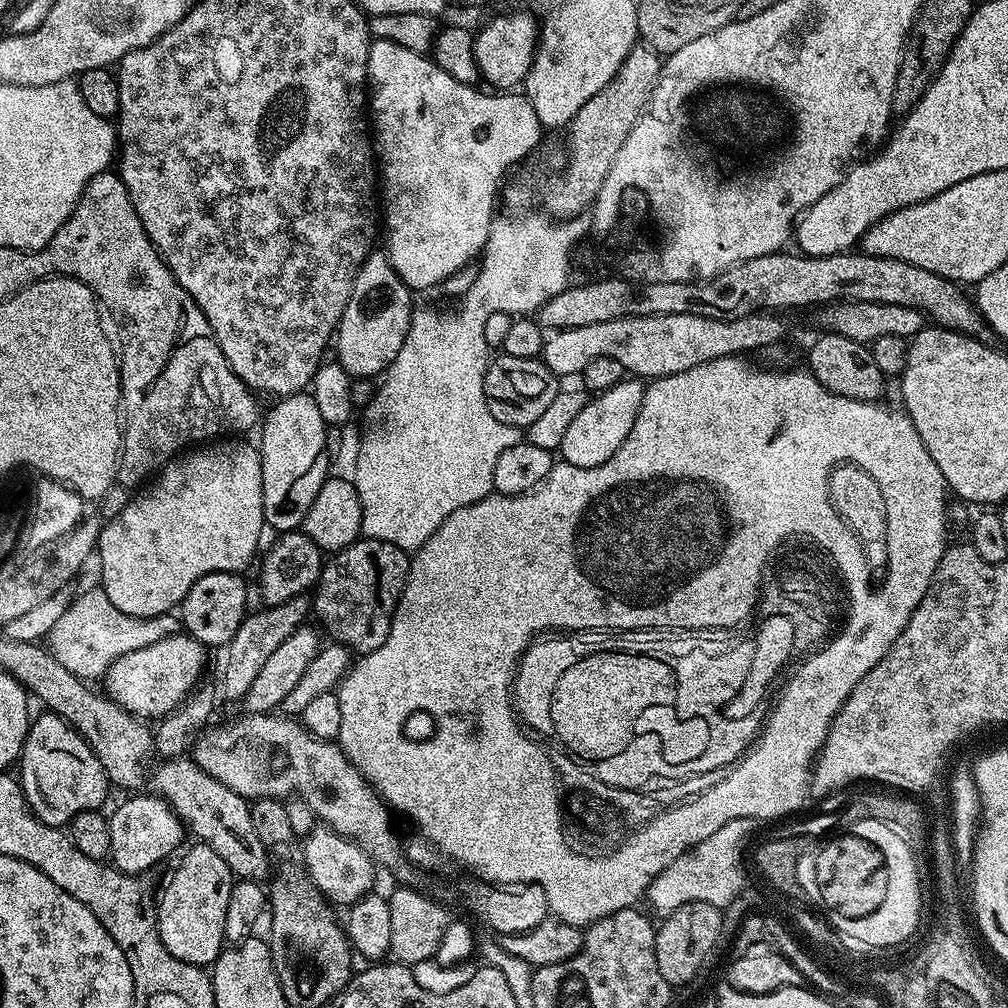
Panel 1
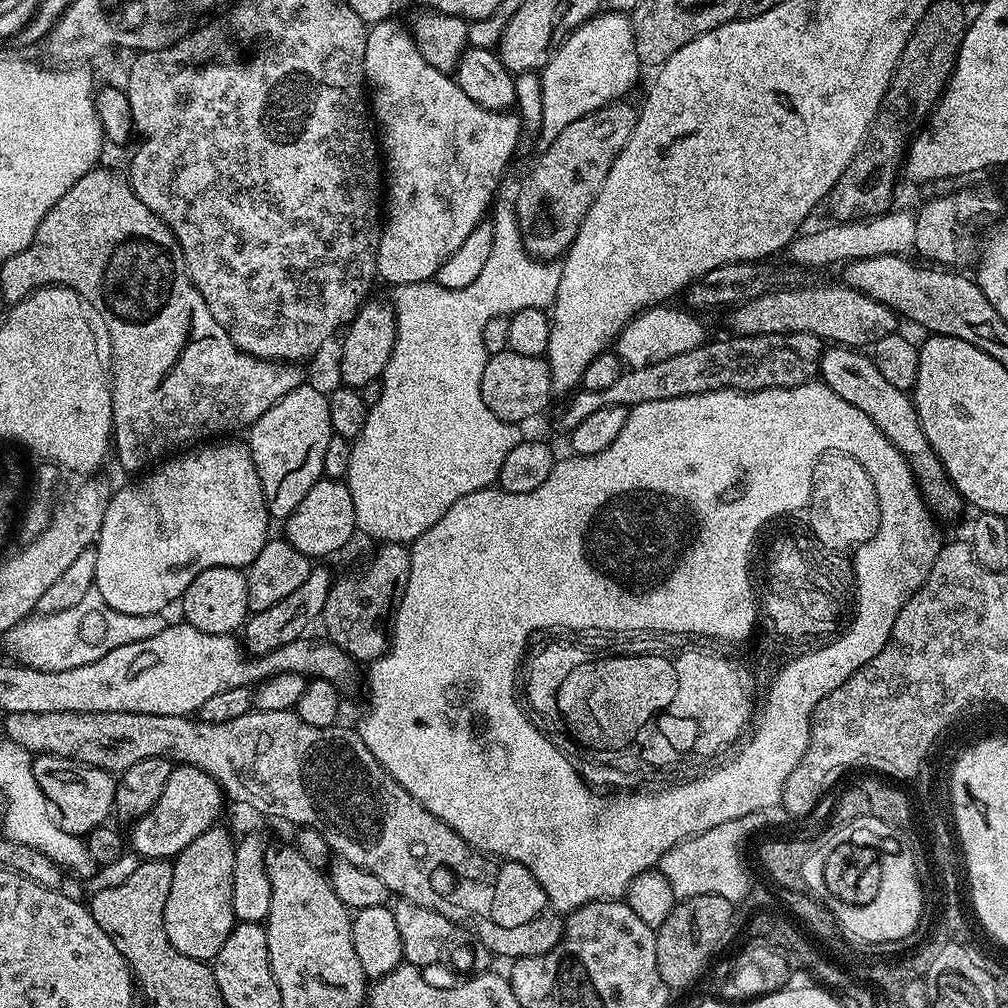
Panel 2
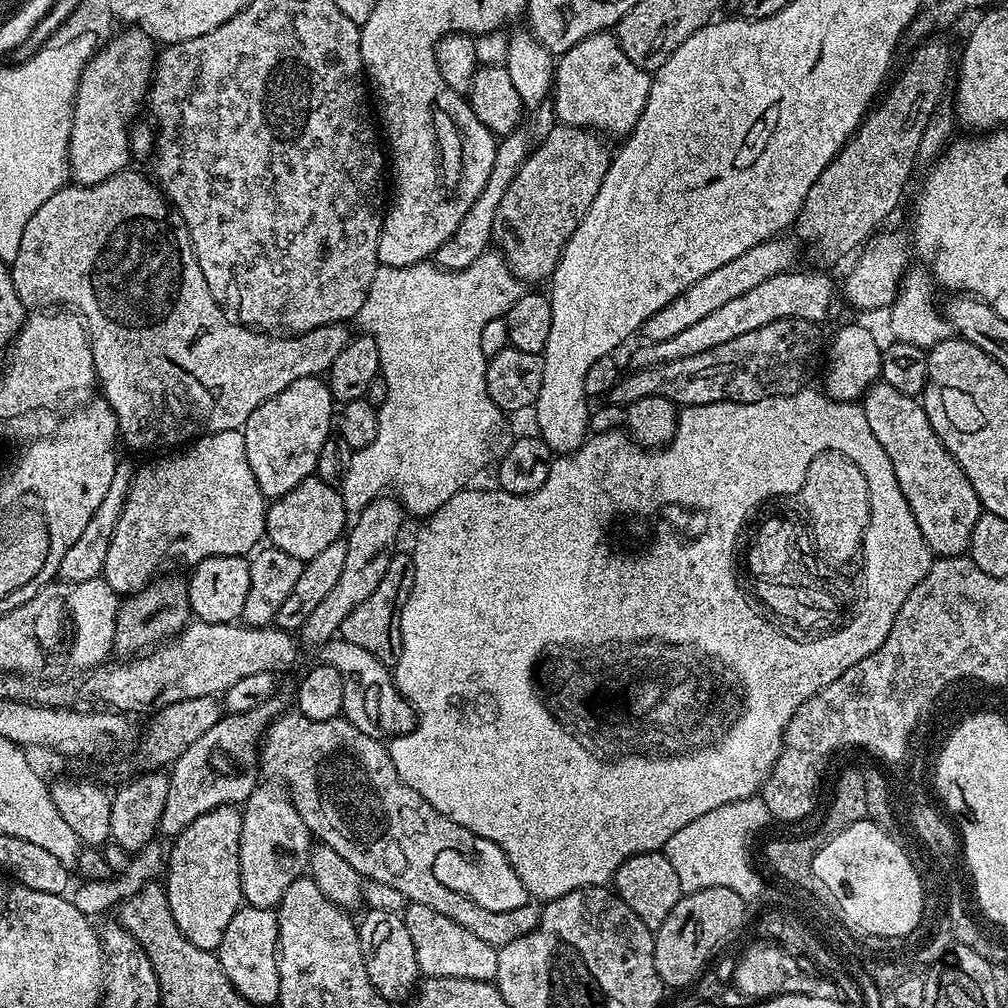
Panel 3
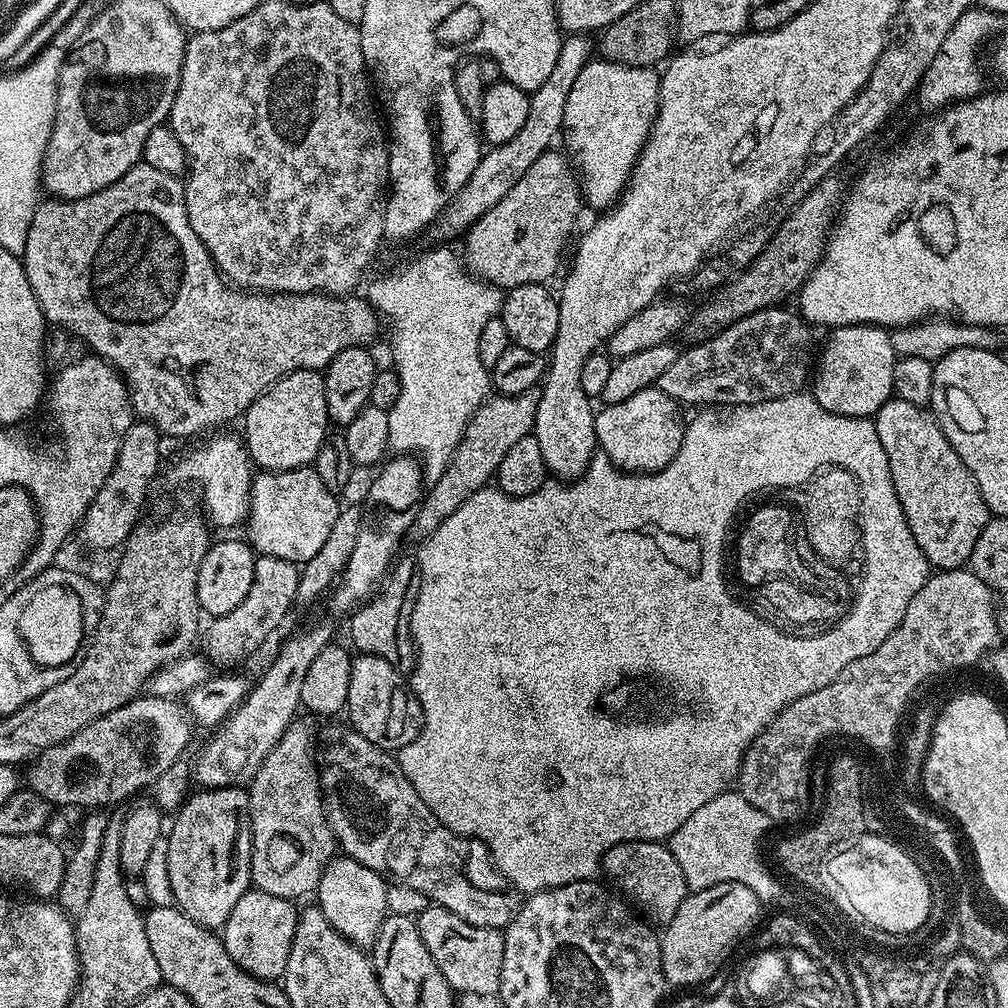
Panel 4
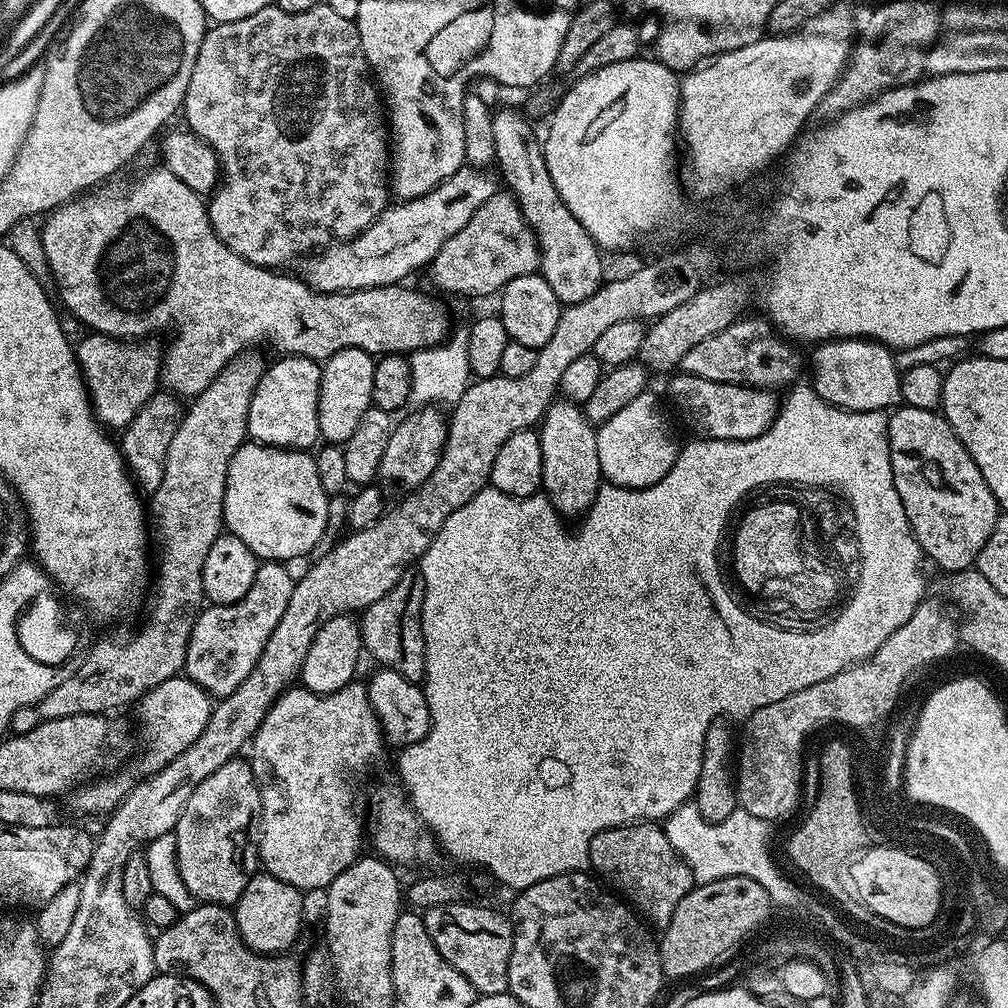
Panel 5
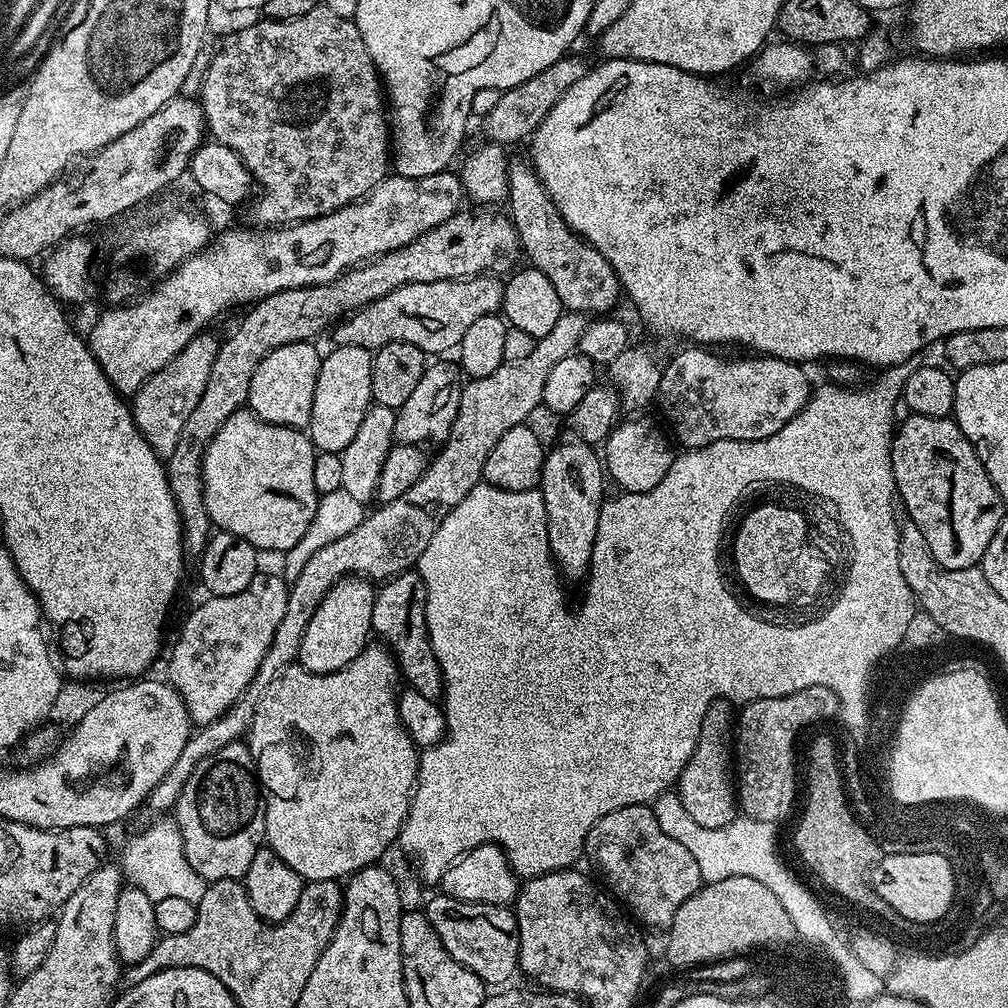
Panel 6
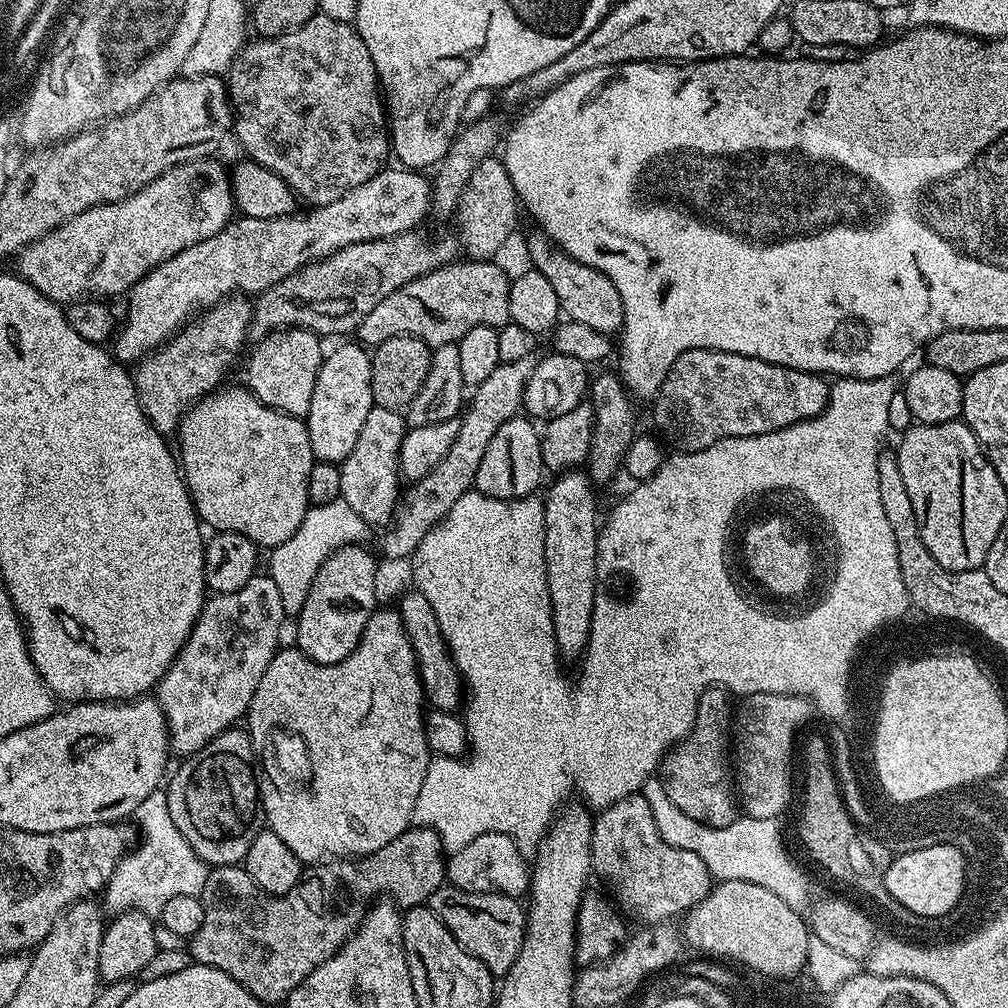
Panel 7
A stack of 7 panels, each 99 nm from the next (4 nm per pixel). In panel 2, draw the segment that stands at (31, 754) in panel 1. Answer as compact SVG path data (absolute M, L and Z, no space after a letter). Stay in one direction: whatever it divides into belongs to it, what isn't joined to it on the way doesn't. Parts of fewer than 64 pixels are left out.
M50 752L37 755L32 761L32 769L34 778L38 778L38 786L42 786L42 794L54 802L66 834L87 837L88 833L108 820L108 815L113 815L117 782L113 773Z

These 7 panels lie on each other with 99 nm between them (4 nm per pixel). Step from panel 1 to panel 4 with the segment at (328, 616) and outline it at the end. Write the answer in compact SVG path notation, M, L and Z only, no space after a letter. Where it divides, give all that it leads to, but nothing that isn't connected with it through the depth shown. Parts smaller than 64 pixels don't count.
M397 559L393 563L382 587L367 602L351 613L351 647L365 656L377 656L401 674L411 673L416 666L416 641L412 638L412 611L420 593L420 565L415 559Z

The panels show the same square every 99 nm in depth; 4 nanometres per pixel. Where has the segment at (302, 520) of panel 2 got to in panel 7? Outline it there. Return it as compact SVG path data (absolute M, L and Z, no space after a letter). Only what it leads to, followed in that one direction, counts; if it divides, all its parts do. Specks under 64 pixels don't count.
M221 387L219 391L213 390L207 396L201 396L185 412L184 417L180 419L180 427L178 429L180 452L178 448L178 460L182 465L184 482L188 486L188 494L192 497L192 505L196 507L197 516L207 527L209 524L212 530L216 532L237 532L253 540L261 549L271 550L277 548L282 542L286 542L286 538L290 538L290 534L294 534L294 530L298 530L302 518L310 507L308 502L308 479L310 478L314 457L310 446L310 438L308 437L308 425L299 416L287 416L285 412L279 412L270 406L266 406L254 393L248 391L247 387L223 388Z

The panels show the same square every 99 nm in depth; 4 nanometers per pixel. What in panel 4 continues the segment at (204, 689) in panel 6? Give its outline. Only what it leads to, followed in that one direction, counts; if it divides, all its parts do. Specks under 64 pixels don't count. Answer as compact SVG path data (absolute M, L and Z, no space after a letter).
M257 555L254 566L254 582L250 586L250 594L246 594L246 598L242 598L242 602L238 606L234 606L234 610L230 610L230 614L217 616L211 621L212 625L209 628L207 625L202 636L202 644L204 640L203 655L213 661L216 659L220 664L240 664L247 656L254 655L259 650L260 644L266 643L275 634L276 627L287 618L288 611L294 608L299 581L300 568L297 565L282 558Z

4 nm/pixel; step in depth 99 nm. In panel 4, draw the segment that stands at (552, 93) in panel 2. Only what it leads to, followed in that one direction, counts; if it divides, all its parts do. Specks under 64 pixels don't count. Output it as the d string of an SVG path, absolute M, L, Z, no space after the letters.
M594 58L575 79L570 98L566 98L562 140L568 143L567 151L582 181L582 196L587 207L589 204L592 208L607 210L615 205L627 188L632 178L632 167L648 141L652 124L656 121L656 108L660 105L661 73L656 71L655 67L631 68L603 58Z

